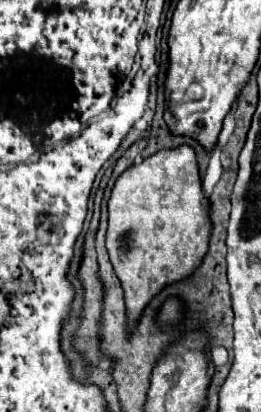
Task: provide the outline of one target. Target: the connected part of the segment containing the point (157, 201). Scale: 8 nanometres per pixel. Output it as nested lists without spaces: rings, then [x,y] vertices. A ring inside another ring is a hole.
[[[189,145],[163,149],[119,175],[109,199],[107,251],[125,291],[127,331],[137,327],[143,309],[163,287],[191,275],[207,253],[211,221],[201,199],[197,159]]]

